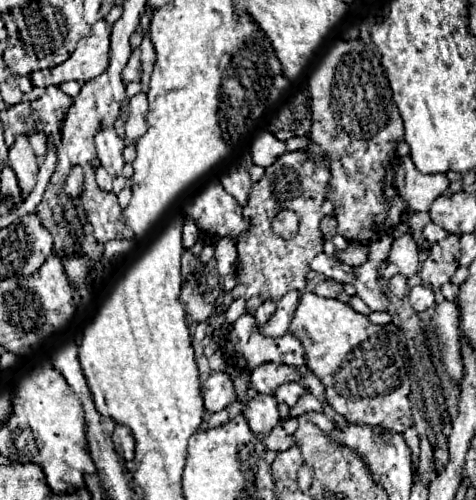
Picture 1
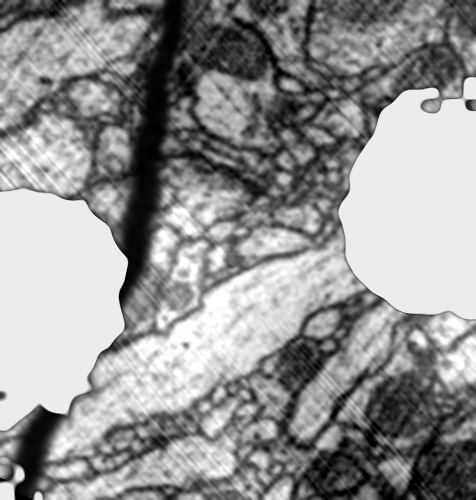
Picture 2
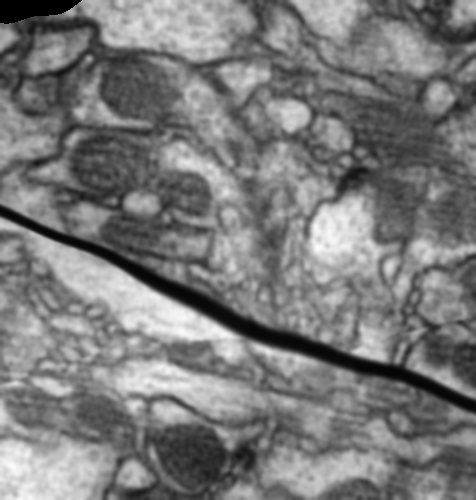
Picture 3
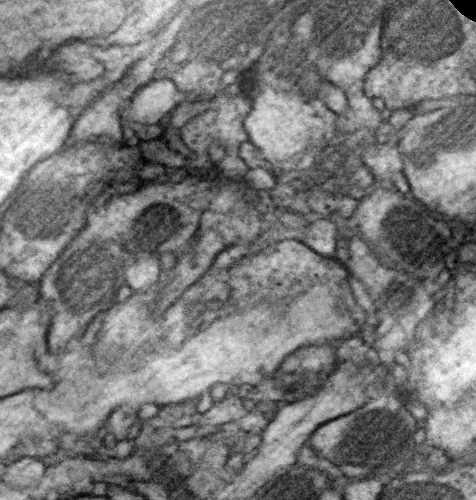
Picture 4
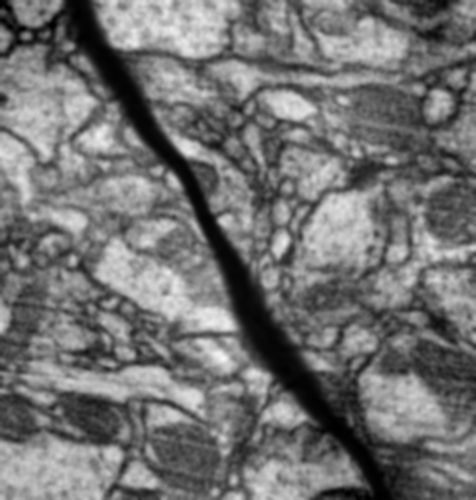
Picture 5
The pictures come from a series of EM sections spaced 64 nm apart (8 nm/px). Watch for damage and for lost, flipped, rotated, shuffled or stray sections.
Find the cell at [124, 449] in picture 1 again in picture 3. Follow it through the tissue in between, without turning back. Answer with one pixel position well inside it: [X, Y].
[401, 422]

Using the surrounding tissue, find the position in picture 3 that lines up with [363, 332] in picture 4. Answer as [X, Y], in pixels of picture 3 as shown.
[272, 374]

